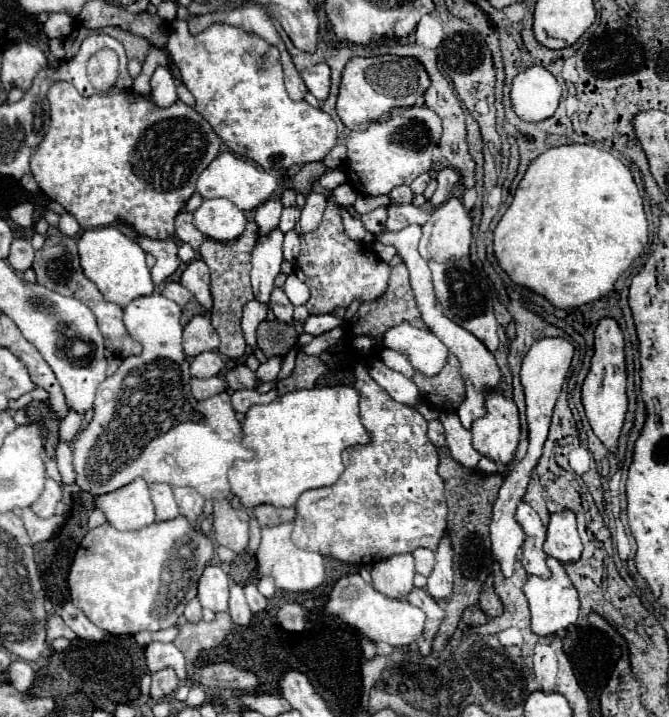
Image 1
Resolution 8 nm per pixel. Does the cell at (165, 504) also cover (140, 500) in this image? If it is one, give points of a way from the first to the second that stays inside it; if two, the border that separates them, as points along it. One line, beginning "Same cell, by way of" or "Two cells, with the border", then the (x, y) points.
Two cells, with the border (149, 485), (151, 500), (153, 501), (154, 509), (156, 512), (156, 521)

